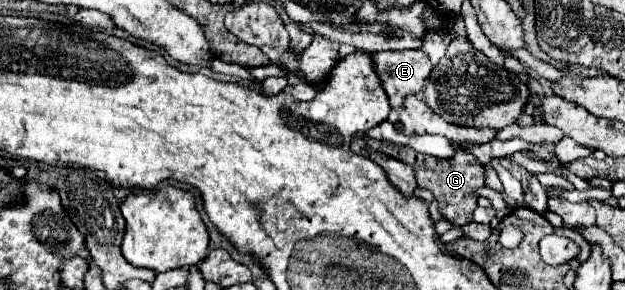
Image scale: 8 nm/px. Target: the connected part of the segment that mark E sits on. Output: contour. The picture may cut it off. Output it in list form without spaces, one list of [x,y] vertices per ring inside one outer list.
[[[420,49],[380,51],[372,53],[370,57],[392,109],[404,107],[406,95],[416,95],[424,91],[424,83],[432,73],[432,63],[428,61],[428,55]]]

